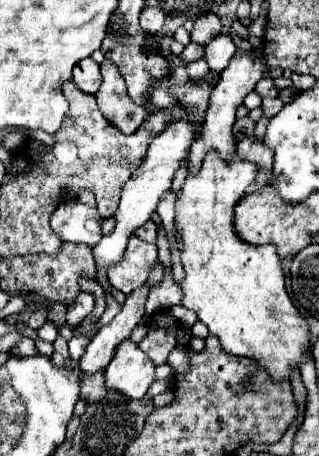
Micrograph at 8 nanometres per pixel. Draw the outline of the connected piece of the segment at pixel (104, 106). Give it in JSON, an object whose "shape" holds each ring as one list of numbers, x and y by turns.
{"shape":[[104,60,100,64,100,70,102,70,102,86,94,94,100,112,122,134,134,134,140,128,140,124,148,118,148,110,130,100,124,78,110,60]]}

